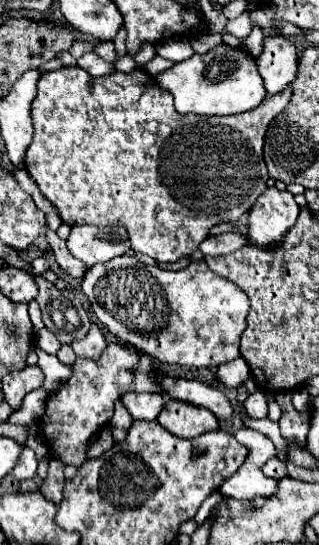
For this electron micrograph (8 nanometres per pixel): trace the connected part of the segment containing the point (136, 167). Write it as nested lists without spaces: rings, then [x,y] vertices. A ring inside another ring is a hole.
[[[64,66],[60,70],[54,72],[46,72],[42,74],[42,78],[38,80],[38,96],[32,102],[32,122],[34,122],[34,140],[30,144],[30,148],[26,150],[26,170],[32,174],[32,178],[36,180],[36,184],[40,186],[42,194],[58,208],[60,218],[64,224],[68,226],[76,226],[76,224],[92,224],[92,226],[100,226],[100,228],[124,228],[128,232],[130,244],[134,252],[142,252],[146,256],[152,256],[156,262],[176,262],[182,256],[188,256],[192,252],[198,250],[200,242],[204,238],[208,238],[208,232],[212,226],[220,224],[220,222],[238,222],[242,214],[246,214],[256,198],[266,190],[266,182],[268,182],[268,170],[262,158],[262,144],[264,144],[264,134],[268,130],[268,124],[288,106],[292,98],[292,86],[286,86],[282,92],[268,96],[256,110],[248,110],[244,114],[234,114],[234,116],[214,116],[214,118],[202,118],[196,114],[180,114],[176,112],[174,104],[172,104],[172,94],[164,88],[160,88],[152,76],[148,76],[148,72],[144,72],[142,68],[136,68],[128,74],[124,72],[112,72],[106,76],[98,76],[92,78],[86,70],[82,70],[80,66]]]

